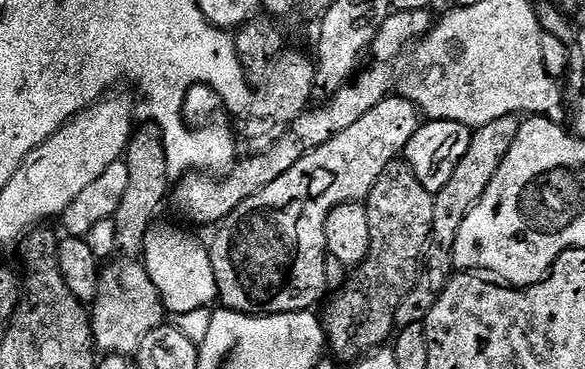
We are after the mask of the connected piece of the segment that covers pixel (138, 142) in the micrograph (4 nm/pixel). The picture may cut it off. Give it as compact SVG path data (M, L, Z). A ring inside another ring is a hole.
M142 124L130 135L130 143L126 146L124 161L128 168L128 189L124 192L124 200L120 200L120 208L116 208L113 219L116 224L116 244L126 256L138 256L143 253L145 234L159 217L158 209L162 201L167 201L172 190L172 179L168 172L168 156L164 152L164 140L157 126Z

